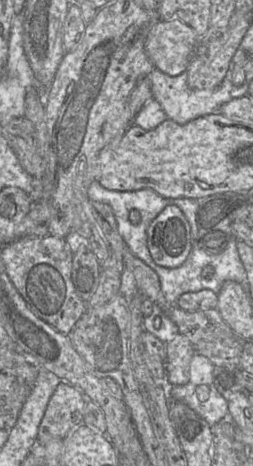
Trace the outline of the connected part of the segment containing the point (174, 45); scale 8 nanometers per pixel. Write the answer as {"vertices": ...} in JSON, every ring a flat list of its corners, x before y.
{"vertices":[[160,20,146,37,145,52,154,67,177,76,187,70,198,40,195,31,181,20]]}

